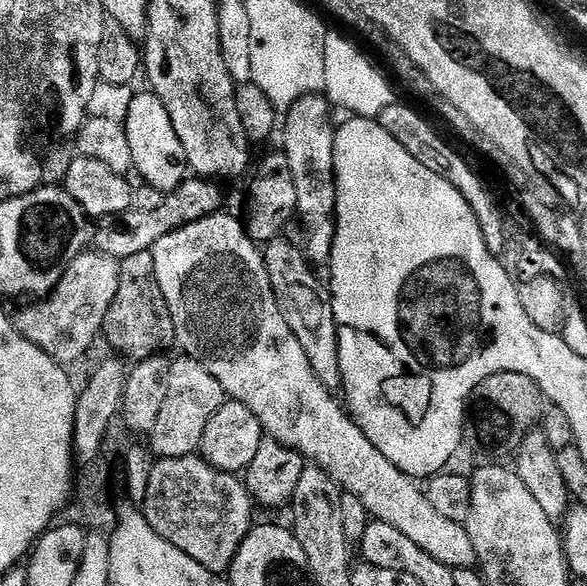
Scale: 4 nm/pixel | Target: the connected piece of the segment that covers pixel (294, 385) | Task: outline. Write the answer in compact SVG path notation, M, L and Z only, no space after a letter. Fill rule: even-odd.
M217 213L188 223L184 227L172 230L172 239L163 236L150 248L154 259L154 273L158 285L162 289L164 299L172 299L172 295L212 295L212 303L172 303L169 311L174 321L175 346L181 347L183 354L202 364L221 383L225 396L236 400L254 413L261 425L263 434L274 439L286 448L291 449L297 456L305 455L309 464L321 467L332 482L344 487L372 514L373 520L398 529L398 533L406 533L410 540L418 545L430 557L437 559L442 565L453 569L477 566L476 550L470 541L470 533L463 522L456 522L442 517L428 500L413 476L402 473L393 463L386 461L378 449L362 433L362 429L342 406L341 400L333 392L318 381L302 345L298 345L298 337L286 325L286 317L282 317L278 301L274 297L274 289L270 285L270 277L264 268L264 257L258 244L248 236L245 224L232 215ZM204 235L208 235L208 251L212 251L212 259L196 259L196 255L204 255ZM197 268L212 271L212 289L204 287L204 291L180 291L180 287L172 287L172 283L190 281L188 273L194 273Z

